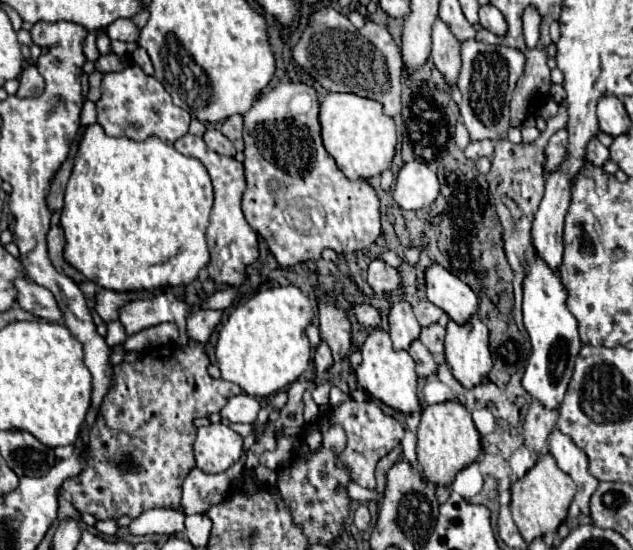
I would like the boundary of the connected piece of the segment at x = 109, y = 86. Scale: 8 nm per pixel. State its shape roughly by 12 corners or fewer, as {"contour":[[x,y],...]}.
{"contour":[[129,63],[103,75],[97,123],[107,135],[173,145],[191,115]]}

